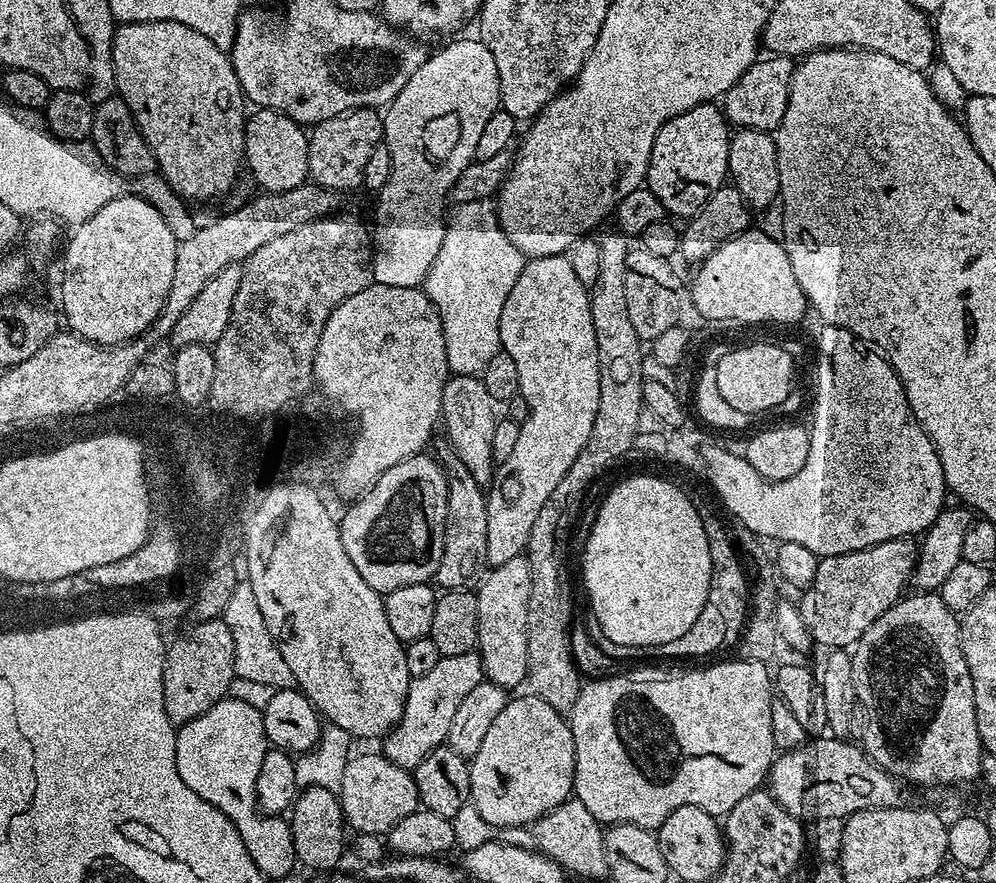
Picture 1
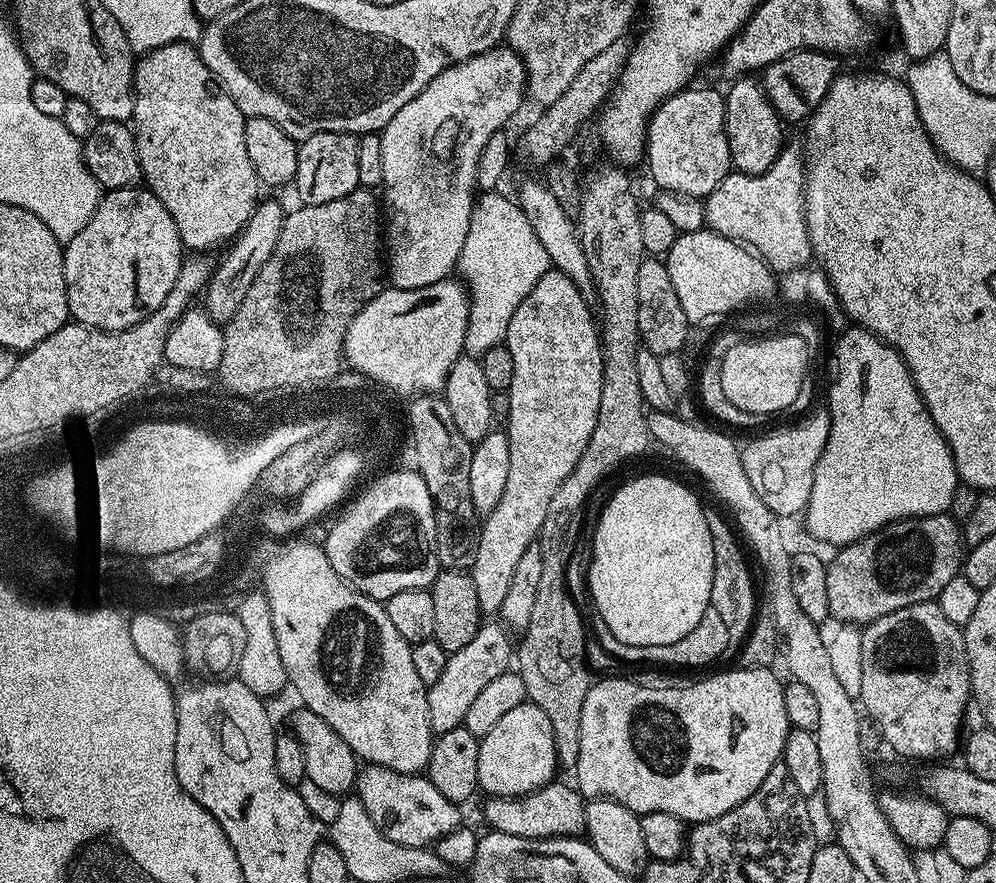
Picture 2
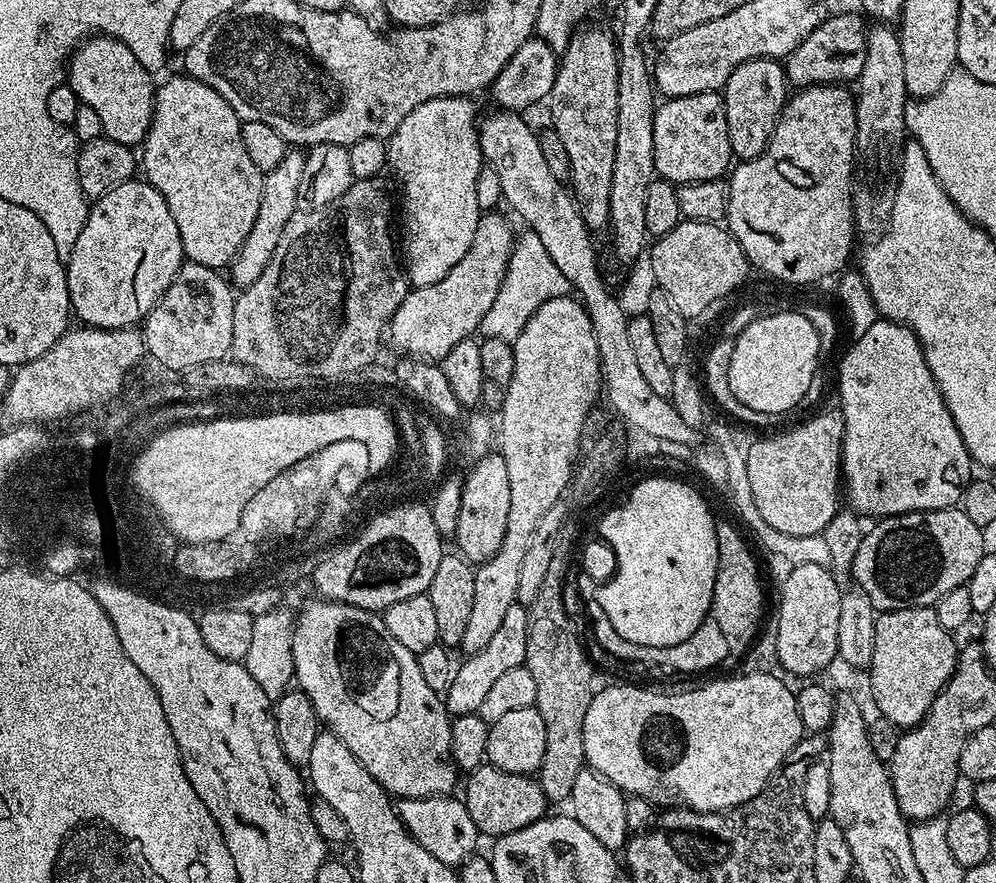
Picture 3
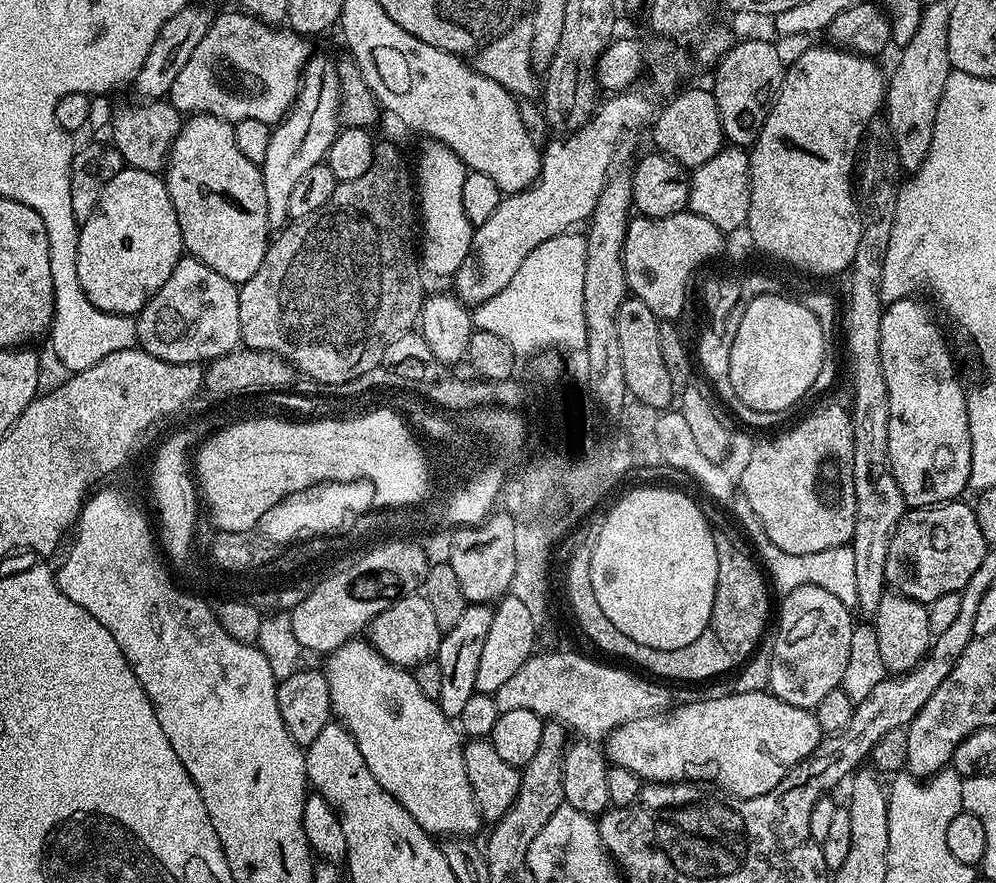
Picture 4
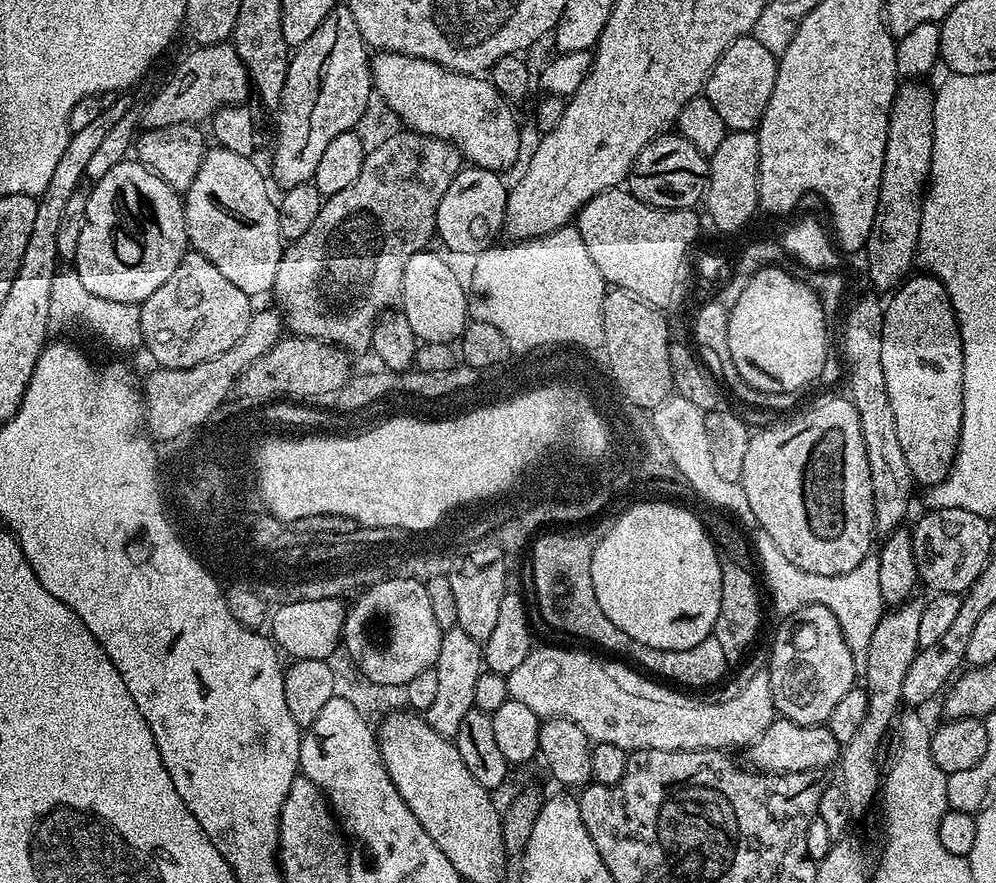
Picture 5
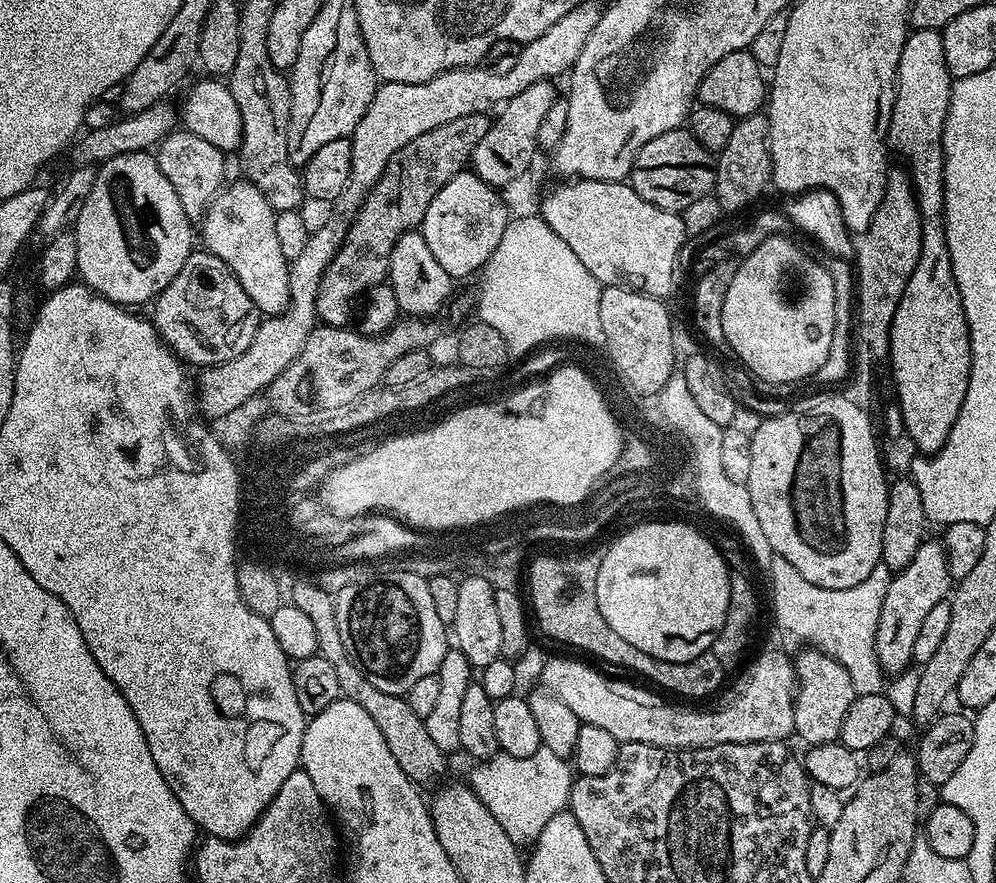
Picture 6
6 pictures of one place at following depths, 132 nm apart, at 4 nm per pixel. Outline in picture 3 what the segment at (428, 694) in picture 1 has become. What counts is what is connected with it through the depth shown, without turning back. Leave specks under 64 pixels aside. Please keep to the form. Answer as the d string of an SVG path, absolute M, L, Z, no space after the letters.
M517 603L506 610L506 618L502 626L490 642L482 650L465 655L459 661L454 678L450 682L446 693L446 707L453 717L470 716L479 713L482 702L488 691L494 687L494 681L506 670L514 670L521 667L526 658L526 630L528 629L527 607Z

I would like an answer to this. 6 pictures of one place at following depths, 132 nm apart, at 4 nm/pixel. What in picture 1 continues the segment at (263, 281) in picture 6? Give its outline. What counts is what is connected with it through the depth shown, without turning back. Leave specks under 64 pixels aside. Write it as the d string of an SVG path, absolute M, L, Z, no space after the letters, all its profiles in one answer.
M155 19L141 24L121 23L112 36L112 57L114 58L114 74L116 75L116 92L120 99L126 102L134 122L140 127L142 138L150 146L156 159L159 175L163 176L164 181L188 202L212 200L215 196L230 191L232 183L236 180L236 175L239 174L240 168L242 172L242 165L245 163L244 125L246 123L246 111L244 112L244 108L246 109L246 97L240 88L238 78L234 74L234 66L229 53L225 49L219 48L210 38L206 38L206 34L202 34L182 22Z

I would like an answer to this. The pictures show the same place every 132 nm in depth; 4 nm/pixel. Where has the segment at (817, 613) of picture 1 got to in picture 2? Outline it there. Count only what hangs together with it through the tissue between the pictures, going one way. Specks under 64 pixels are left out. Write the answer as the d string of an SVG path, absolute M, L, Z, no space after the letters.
M939 512L933 516L911 516L908 520L895 520L892 524L888 524L885 528L881 528L878 532L872 532L868 536L863 536L861 540L856 540L852 544L843 545L839 549L840 552L833 560L827 561L828 569L826 570L826 602L828 603L829 617L836 622L845 624L854 624L857 626L867 626L872 621L882 618L886 614L894 614L894 610L902 610L906 606L914 606L921 604L927 600L935 601L941 594L944 587L951 582L954 577L961 575L962 561L966 545L962 539L962 528L951 515Z

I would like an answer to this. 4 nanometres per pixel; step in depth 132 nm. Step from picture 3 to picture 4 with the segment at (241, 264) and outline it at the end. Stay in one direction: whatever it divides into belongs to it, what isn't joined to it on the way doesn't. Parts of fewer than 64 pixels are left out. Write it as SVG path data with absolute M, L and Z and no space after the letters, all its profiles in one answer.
M328 56L309 59L300 81L300 92L291 110L275 125L266 150L266 162L259 165L266 186L266 214L269 229L279 230L289 223L290 197L294 186L316 164L325 163L336 133L342 127L340 115L340 70Z

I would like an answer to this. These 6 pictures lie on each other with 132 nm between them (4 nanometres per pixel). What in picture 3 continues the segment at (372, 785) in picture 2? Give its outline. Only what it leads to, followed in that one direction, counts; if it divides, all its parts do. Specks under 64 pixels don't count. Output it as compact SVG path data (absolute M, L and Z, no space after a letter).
M455 795L447 796L423 796L422 798L410 798L409 796L397 799L394 807L400 815L401 822L406 826L408 833L438 862L449 866L459 866L477 851L476 840L478 833L474 826L474 818L466 810L463 799Z

